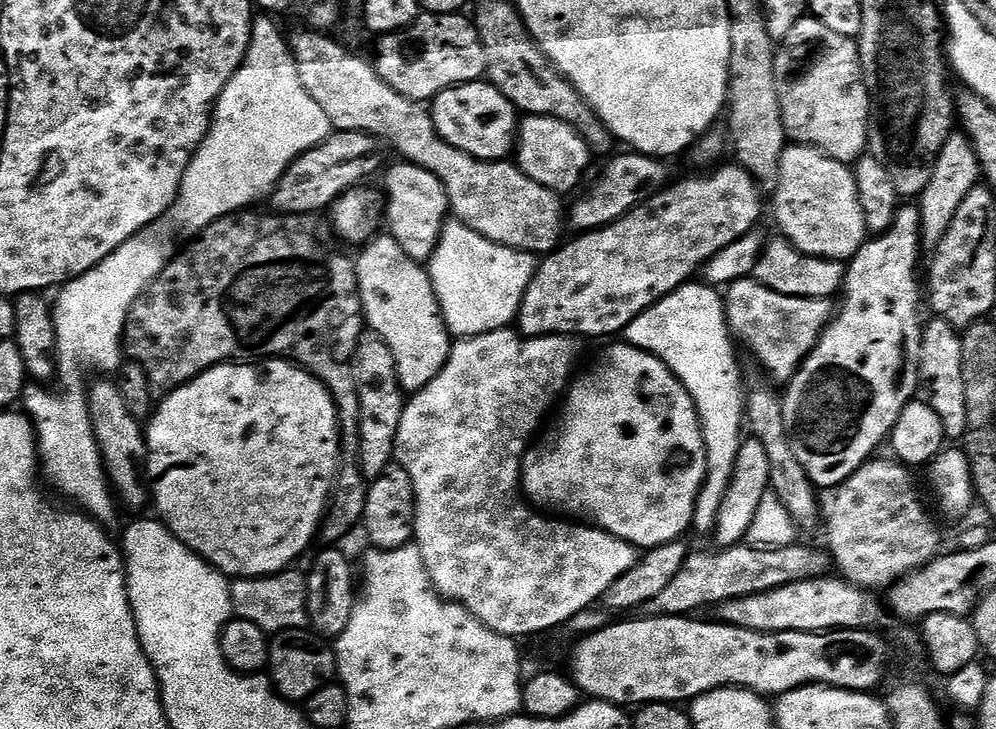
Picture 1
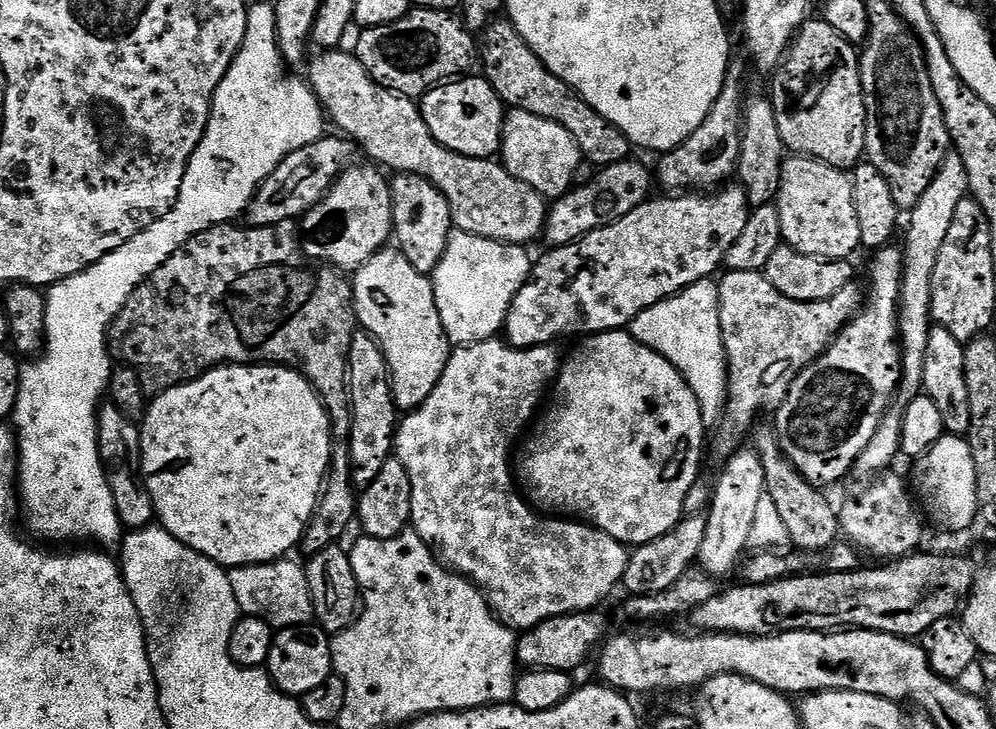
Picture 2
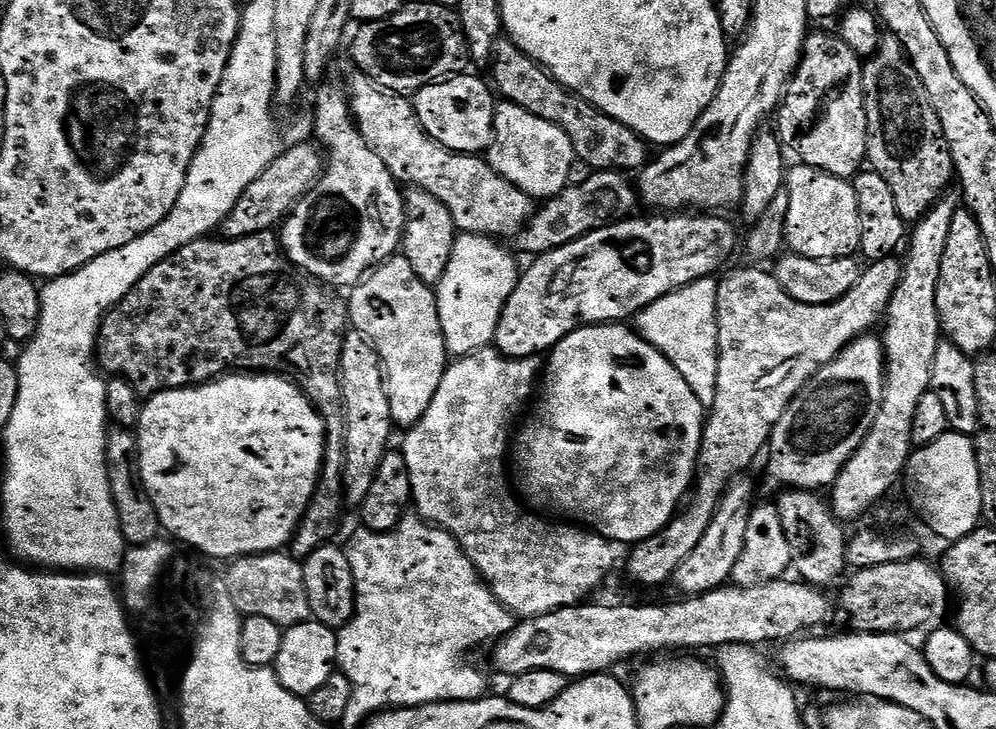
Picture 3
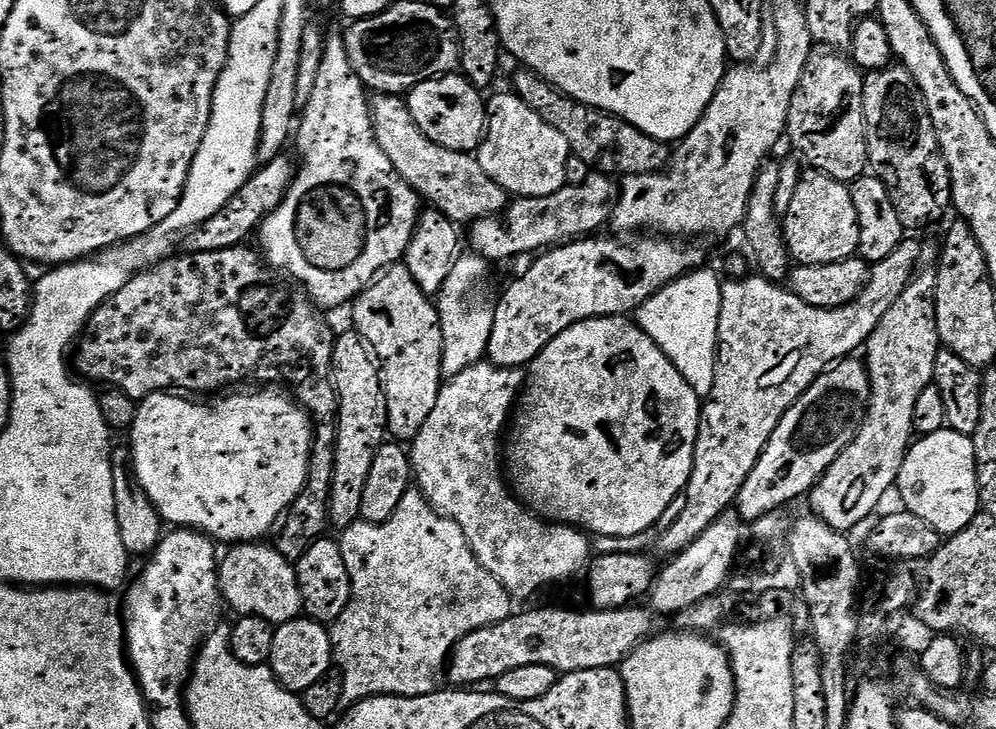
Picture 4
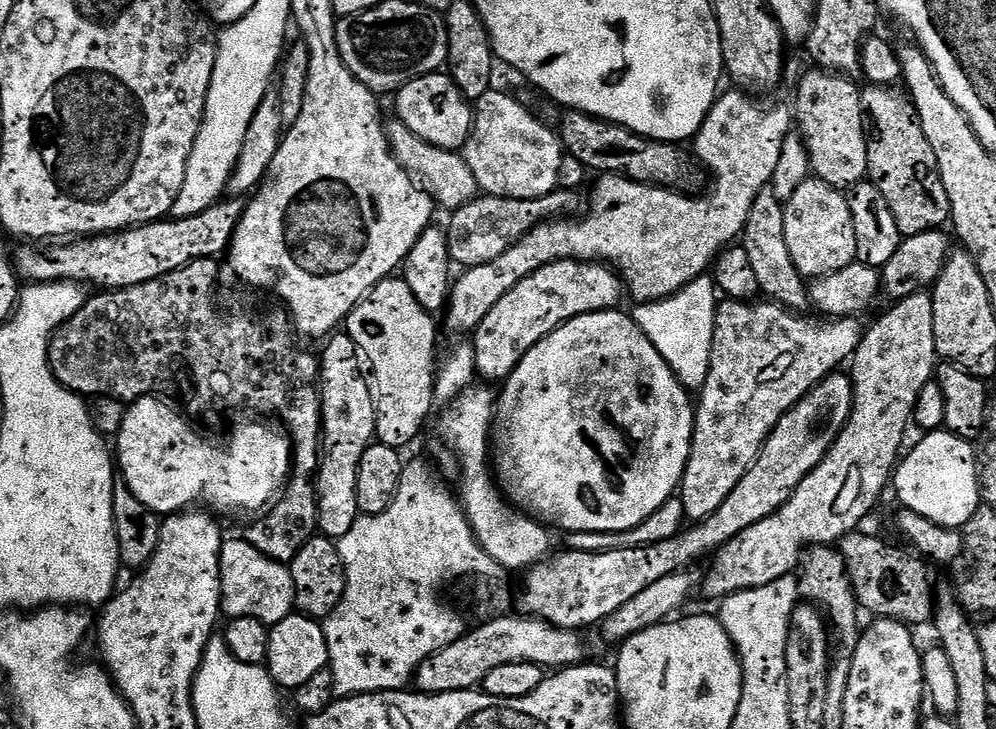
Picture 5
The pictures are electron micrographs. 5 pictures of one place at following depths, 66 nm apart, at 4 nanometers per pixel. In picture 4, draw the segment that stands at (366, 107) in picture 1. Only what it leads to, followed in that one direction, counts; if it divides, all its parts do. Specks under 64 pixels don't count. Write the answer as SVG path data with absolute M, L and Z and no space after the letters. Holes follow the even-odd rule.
M376 94L370 100L372 133L393 173L414 189L421 201L428 200L435 211L457 226L471 225L473 220L498 216L510 197L480 169L479 162L467 152L451 152L430 142L410 118L408 105L399 95Z

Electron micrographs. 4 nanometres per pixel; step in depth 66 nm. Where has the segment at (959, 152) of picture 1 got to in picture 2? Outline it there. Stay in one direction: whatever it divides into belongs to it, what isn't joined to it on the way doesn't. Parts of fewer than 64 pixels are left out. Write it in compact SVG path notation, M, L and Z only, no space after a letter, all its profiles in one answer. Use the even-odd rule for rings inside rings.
M950 154L948 157L944 159L942 166L938 174L935 175L934 182L930 184L929 189L926 190L926 194L922 194L922 198L918 200L916 205L912 207L910 210L909 218L906 220L906 228L908 224L908 233L904 236L904 244L902 243L902 251L904 254L904 273L902 274L902 278L900 279L900 298L898 301L898 307L900 310L900 338L899 345L902 349L902 379L900 381L900 386L898 389L899 399L902 398L901 401L907 402L912 400L915 396L921 395L923 386L924 386L924 367L926 366L926 348L928 343L930 342L930 330L934 327L934 321L932 318L932 283L934 282L934 270L938 266L938 254L942 254L942 245L946 243L946 233L950 230L950 226L954 219L955 212L958 211L959 204L969 199L970 193L968 191L968 187L970 186L970 174L966 172L966 166L962 162L962 158L957 154Z

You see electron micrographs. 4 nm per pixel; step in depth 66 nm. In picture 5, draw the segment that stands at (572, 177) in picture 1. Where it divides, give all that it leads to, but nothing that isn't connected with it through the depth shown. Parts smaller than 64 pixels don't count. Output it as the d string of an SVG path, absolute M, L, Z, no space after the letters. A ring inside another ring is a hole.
M490 90L475 101L472 133L462 149L464 161L476 179L477 189L489 196L537 200L557 191L562 141L555 131L539 124L518 101Z

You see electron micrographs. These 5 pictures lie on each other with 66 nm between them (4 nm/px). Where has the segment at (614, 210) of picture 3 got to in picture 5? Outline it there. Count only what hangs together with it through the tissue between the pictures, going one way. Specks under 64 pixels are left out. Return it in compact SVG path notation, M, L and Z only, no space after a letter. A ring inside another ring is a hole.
M557 190L537 200L515 200L509 196L481 195L462 208L451 213L452 221L446 224L448 253L452 255L453 265L467 270L494 262L510 246L514 246L531 228L560 217L568 218L576 207L581 207L582 200L575 191Z

